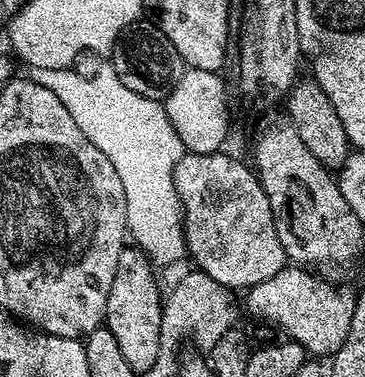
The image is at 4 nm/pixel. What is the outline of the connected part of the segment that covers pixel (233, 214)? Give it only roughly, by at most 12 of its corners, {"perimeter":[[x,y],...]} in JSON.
{"perimeter":[[187,152],[185,250],[226,289],[288,258],[255,172]]}

